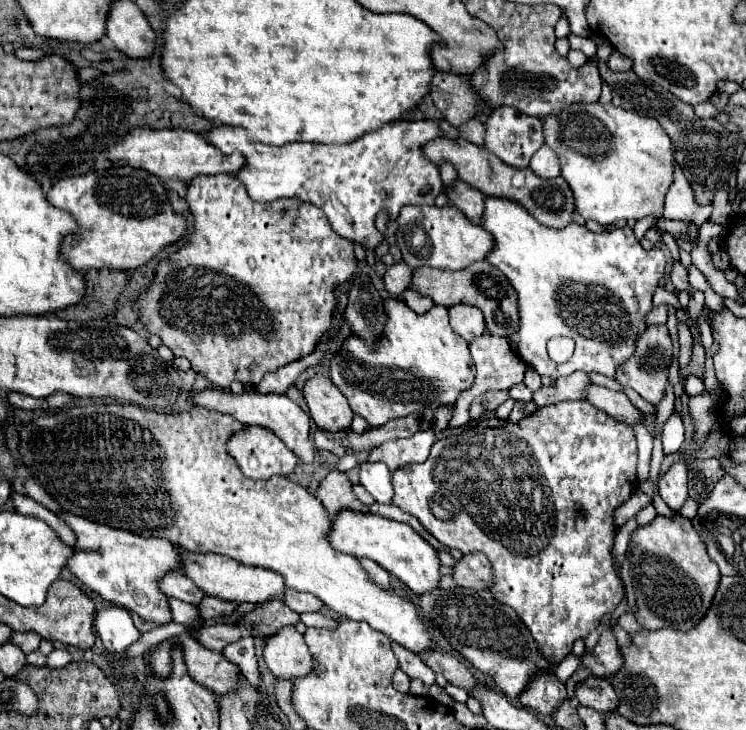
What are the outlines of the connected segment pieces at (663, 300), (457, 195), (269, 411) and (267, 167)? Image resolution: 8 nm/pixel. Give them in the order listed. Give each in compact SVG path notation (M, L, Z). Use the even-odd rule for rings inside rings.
M658 287L653 296L653 305L658 306L661 304L671 305L676 309L681 308L681 305L675 295L673 295L673 292L668 292L662 287Z
M461 180L453 188L447 188L445 192L447 192L449 200L453 202L453 206L457 206L475 224L481 224L481 216L485 210L485 198L487 198L483 192L471 188L469 184L465 184Z
M207 388L199 394L193 392L193 402L195 402L195 406L203 406L209 410L217 410L217 412L227 412L243 424L259 424L259 426L271 428L283 442L287 442L291 452L295 452L301 462L305 462L305 464L313 462L315 446L309 440L309 436L305 436L309 432L309 416L285 394L273 394L273 392L271 394L259 394L259 392L229 394L229 392L221 392L215 388Z
M399 120L341 146L299 142L267 146L253 140L243 128L235 126L219 126L211 132L205 132L203 136L223 154L233 154L237 150L247 158L245 168L233 176L245 184L253 200L273 202L279 198L297 198L311 202L327 214L337 234L361 244L363 248L375 252L375 248L385 240L389 244L389 252L381 258L385 266L401 262L401 250L395 238L399 210L407 204L433 206L435 198L443 190L437 166L423 156L423 146L429 140L443 136L437 120ZM425 184L431 184L433 188L429 194L421 194ZM381 210L389 214L385 232L379 232L375 226L375 218Z

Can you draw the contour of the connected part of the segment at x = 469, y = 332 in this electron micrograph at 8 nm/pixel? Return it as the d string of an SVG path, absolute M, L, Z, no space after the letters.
M457 304L449 308L449 318L451 318L451 328L465 338L467 342L479 338L485 334L485 318L483 312L475 306L467 306L467 304Z

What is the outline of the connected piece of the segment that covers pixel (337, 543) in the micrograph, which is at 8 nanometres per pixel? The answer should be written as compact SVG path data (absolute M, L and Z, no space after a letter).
M345 510L333 522L329 542L341 552L353 554L357 558L375 560L389 574L397 576L403 584L407 584L415 594L427 594L439 586L439 552L427 540L423 540L409 524L395 522L391 518L383 518L377 514L359 514Z

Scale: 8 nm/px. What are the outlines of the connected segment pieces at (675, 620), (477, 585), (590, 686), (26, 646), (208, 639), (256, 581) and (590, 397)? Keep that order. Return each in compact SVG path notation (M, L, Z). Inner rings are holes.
M681 514L675 518L657 516L651 524L633 532L631 552L631 578L639 606L635 618L639 624L647 630L675 628L687 632L695 628L711 606L721 574L719 566L709 560L707 548L691 520Z
M481 552L475 554L465 554L457 566L453 578L457 580L459 586L465 588L475 588L475 590L489 590L493 584L493 572L491 564Z
M589 676L587 680L579 682L575 688L575 696L577 696L579 704L589 706L589 708L597 710L599 714L609 714L611 710L617 710L617 706L619 706L619 700L617 700L611 684L603 678L595 678L595 676Z
M15 632L15 634L11 636L11 642L17 644L19 648L23 648L23 652L27 654L27 652L33 652L33 650L39 648L41 638L39 638L39 634L35 634L35 632L25 632L25 634Z
M215 624L199 630L199 644L215 652L221 652L227 644L237 642L239 638L241 630L237 628L237 624Z
M183 552L183 574L191 578L201 590L205 590L209 596L217 596L223 600L233 602L265 602L269 598L283 598L283 592L287 586L283 586L283 578L277 572L271 572L267 568L255 568L239 564L227 556L219 554L193 554Z
M591 384L587 388L587 402L591 402L593 406L605 410L609 416L613 416L619 422L643 424L641 410L637 410L631 404L631 400L625 396L625 392L615 392L615 390Z

